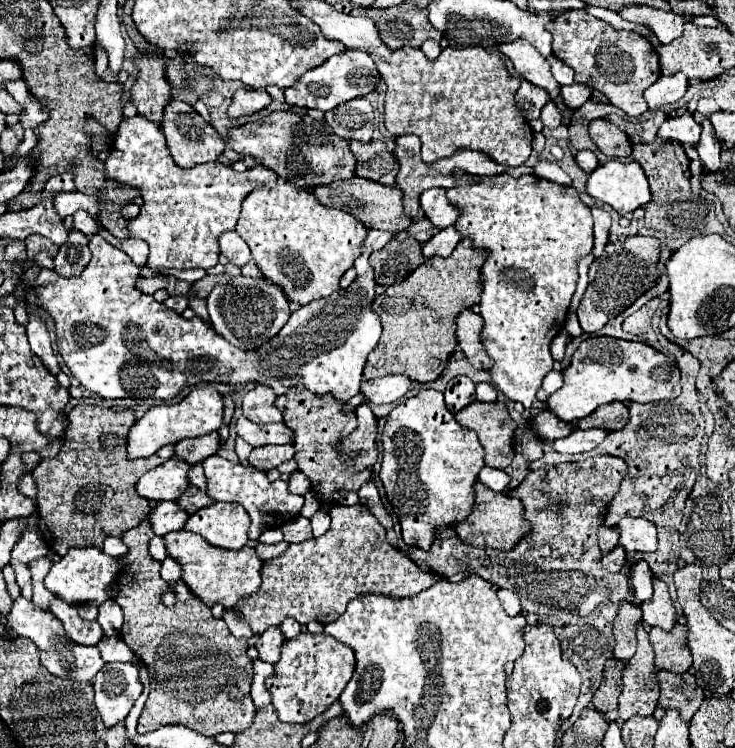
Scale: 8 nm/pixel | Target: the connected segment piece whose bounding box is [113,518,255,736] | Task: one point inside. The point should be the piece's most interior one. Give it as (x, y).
(200, 675)

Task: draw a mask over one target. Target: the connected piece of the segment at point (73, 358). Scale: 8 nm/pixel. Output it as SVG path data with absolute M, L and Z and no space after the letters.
M367 230L365 244L361 244L361 256L355 260L357 278L347 290L337 290L331 296L331 304L327 304L327 298L311 302L307 306L301 306L297 312L291 314L287 324L281 328L281 332L269 340L259 350L239 350L225 342L223 336L219 336L213 328L201 320L191 318L185 320L181 314L169 310L165 304L155 302L151 294L127 294L125 290L101 290L93 288L89 282L81 282L81 278L67 278L71 286L57 286L57 272L55 270L41 270L35 282L25 284L27 288L33 288L37 292L37 304L51 314L55 320L55 332L57 332L57 346L59 354L63 356L67 368L71 374L91 392L99 394L101 398L159 398L159 400L171 400L175 398L185 386L201 384L201 382L231 382L235 388L241 388L239 384L245 382L261 382L271 388L277 388L277 396L285 394L287 388L309 388L313 394L327 394L331 392L335 398L347 402L359 392L363 366L367 360L367 354L377 346L381 336L381 324L375 312L371 310L373 298L375 298L375 280L373 280L373 268L369 266L369 254L373 250L383 248L391 238L395 238L395 232L385 230Z

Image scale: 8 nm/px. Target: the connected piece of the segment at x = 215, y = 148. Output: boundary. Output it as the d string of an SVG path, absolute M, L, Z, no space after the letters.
M171 98L169 104L165 104L165 112L163 112L163 120L161 120L161 132L165 134L167 148L173 156L173 160L181 168L191 168L191 166L201 164L201 162L213 162L213 160L217 160L217 156L225 148L225 142L215 132L215 128L211 124L207 124L189 104L175 100L175 98Z

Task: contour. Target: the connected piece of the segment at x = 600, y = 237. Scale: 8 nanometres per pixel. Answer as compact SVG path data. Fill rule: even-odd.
M593 208L593 220L595 220L595 246L593 246L593 256L599 258L605 244L607 244L607 236L609 236L609 226L611 226L611 216L601 210L601 208Z

